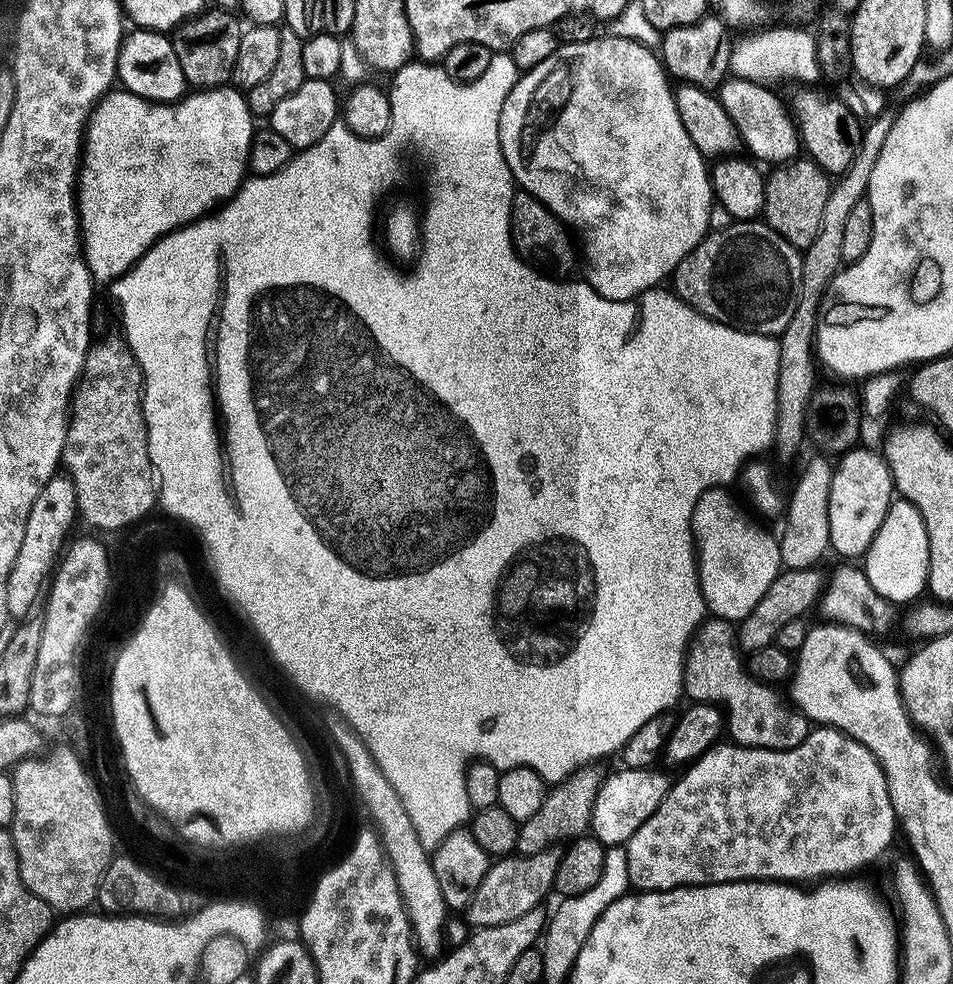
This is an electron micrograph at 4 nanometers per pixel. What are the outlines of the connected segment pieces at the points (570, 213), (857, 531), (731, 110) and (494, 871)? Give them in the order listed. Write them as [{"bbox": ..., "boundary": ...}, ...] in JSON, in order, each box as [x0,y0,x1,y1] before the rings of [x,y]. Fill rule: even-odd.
[{"bbox":[500,36,714,302],"boundary":[[[604,36],[601,40],[584,40],[581,44],[565,43],[554,54],[554,58],[542,62],[542,66],[538,66],[533,72],[523,73],[520,81],[514,86],[510,98],[506,98],[506,106],[502,110],[500,145],[512,171],[512,179],[517,185],[534,198],[538,198],[542,206],[552,211],[574,233],[582,249],[583,259],[584,256],[588,259],[587,283],[592,285],[592,289],[598,295],[610,302],[637,300],[643,292],[659,289],[663,285],[660,283],[671,272],[678,271],[683,264],[685,267],[692,251],[704,241],[713,227],[714,193],[709,165],[698,150],[698,146],[690,142],[690,134],[686,134],[686,126],[682,126],[682,118],[678,118],[676,94],[670,83],[670,77],[664,70],[664,61],[653,49],[651,52],[646,45],[639,44],[636,40],[627,40],[624,36]]]},{"bbox":[830,450,894,562],"boundary":[[[853,450],[843,457],[844,460],[832,473],[830,490],[830,538],[831,551],[845,556],[845,561],[856,562],[867,557],[886,514],[894,503],[894,485],[888,461],[879,451],[860,452]],[[858,559],[858,560],[856,560]]]},{"bbox":[718,78,802,166],"boundary":[[[729,78],[718,89],[718,99],[722,102],[730,122],[734,122],[741,145],[745,149],[749,148],[753,152],[751,155],[761,165],[779,166],[788,164],[801,155],[802,141],[795,115],[790,111],[789,105],[787,108],[772,91],[771,87],[749,80]]]},{"bbox":[466,849,563,929],"boundary":[[[557,849],[544,850],[528,858],[511,856],[497,859],[489,867],[482,886],[476,891],[474,902],[466,910],[473,929],[504,927],[541,907],[545,903],[543,900],[555,889],[562,856],[563,853]]]}]

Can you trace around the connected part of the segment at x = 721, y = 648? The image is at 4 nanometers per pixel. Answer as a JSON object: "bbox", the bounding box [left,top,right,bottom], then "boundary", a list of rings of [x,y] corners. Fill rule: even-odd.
{"bbox":[684,619,750,717],"boundary":[[[705,619],[704,625],[692,637],[684,663],[684,696],[690,698],[692,704],[712,704],[729,717],[747,717],[750,677],[745,657],[737,648],[738,632],[729,621]]]}

